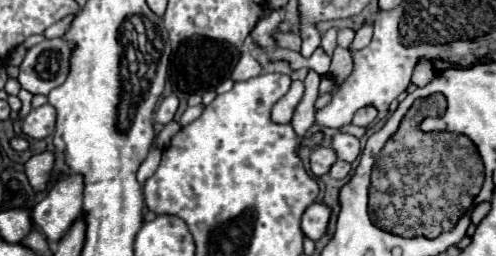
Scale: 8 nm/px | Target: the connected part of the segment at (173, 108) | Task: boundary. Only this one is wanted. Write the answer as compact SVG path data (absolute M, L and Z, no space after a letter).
M169 94L167 98L163 98L163 102L159 104L159 108L155 112L155 122L169 124L177 112L177 106L179 106L179 98L175 94Z

